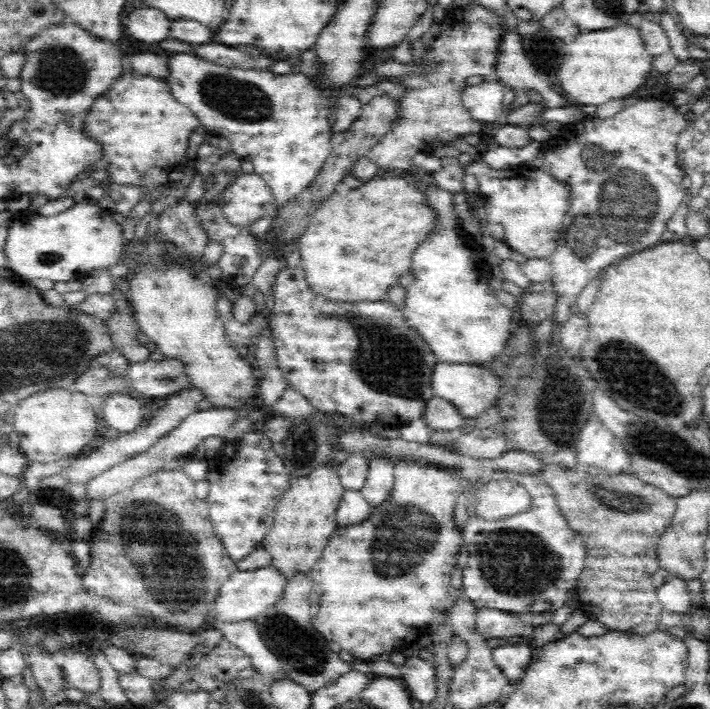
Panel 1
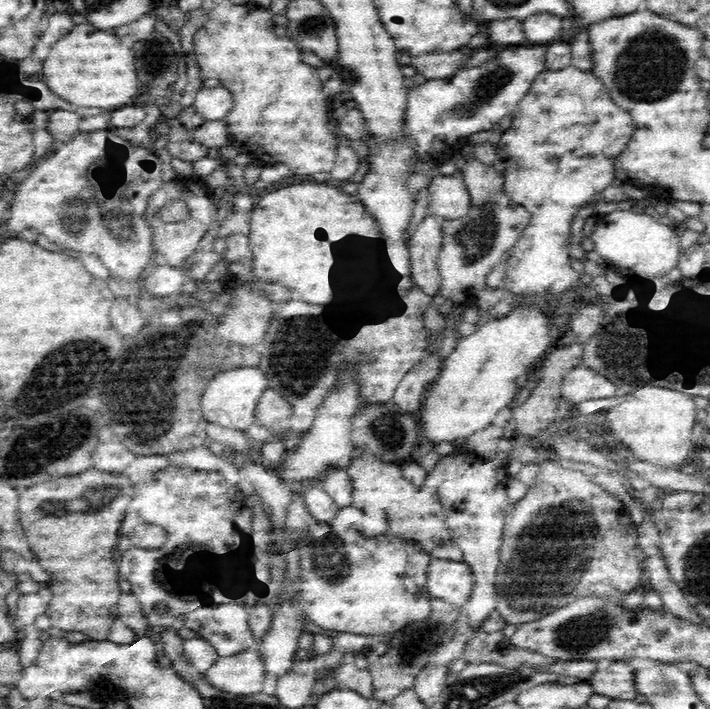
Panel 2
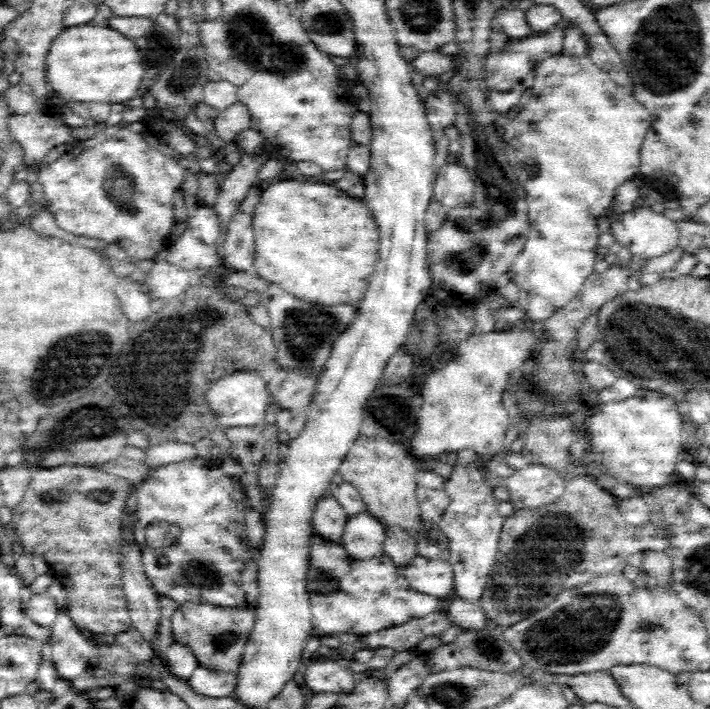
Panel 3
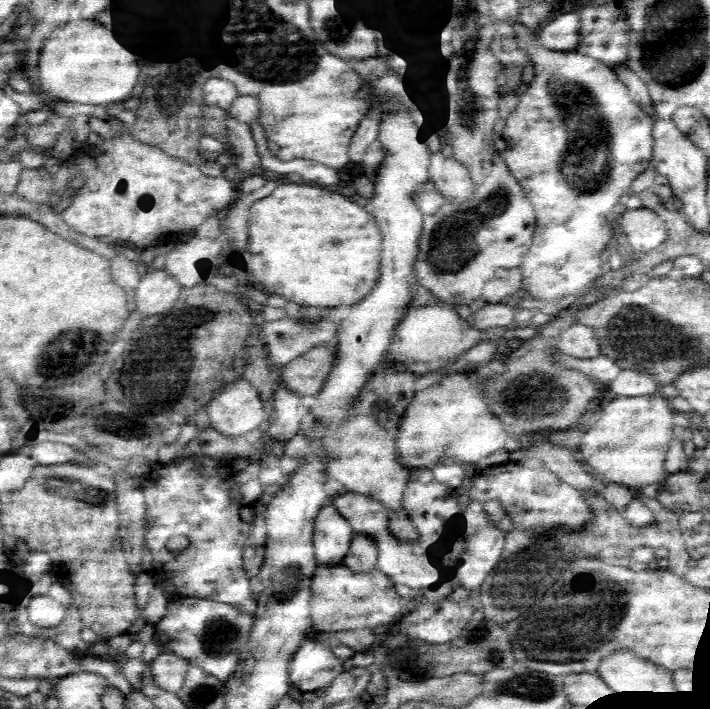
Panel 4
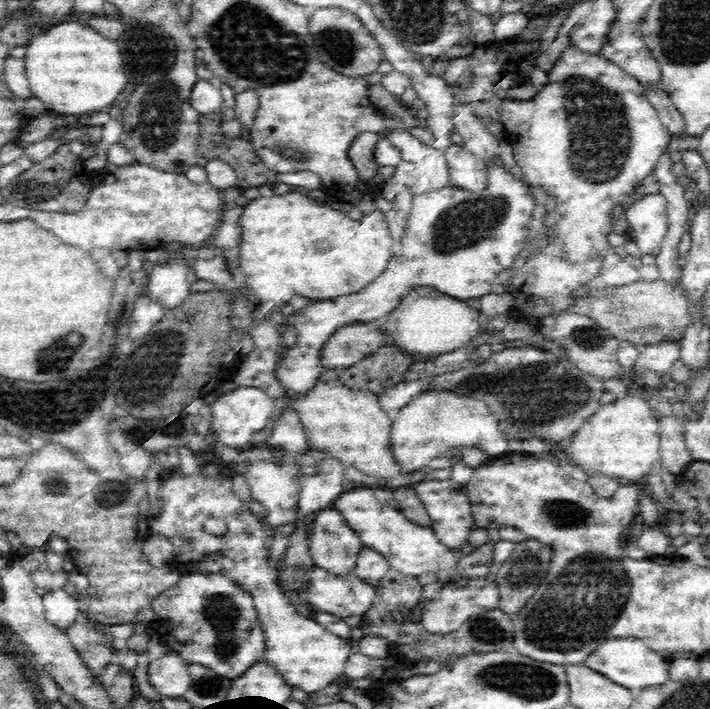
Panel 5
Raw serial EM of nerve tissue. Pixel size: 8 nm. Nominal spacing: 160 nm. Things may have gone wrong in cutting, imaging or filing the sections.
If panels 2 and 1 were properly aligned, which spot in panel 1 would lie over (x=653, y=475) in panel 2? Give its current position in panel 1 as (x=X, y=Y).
(x=64, y=479)

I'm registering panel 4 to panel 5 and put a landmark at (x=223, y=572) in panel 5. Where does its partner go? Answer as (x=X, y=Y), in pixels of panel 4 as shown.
(x=215, y=580)

